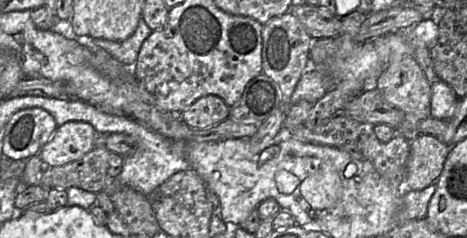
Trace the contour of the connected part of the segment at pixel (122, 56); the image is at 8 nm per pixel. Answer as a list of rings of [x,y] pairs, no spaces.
[[[140,18],[135,32],[124,41],[110,41],[106,39],[92,39],[87,36],[76,38],[80,44],[95,44],[108,52],[122,64],[132,68],[136,63],[138,53],[143,42],[151,34],[152,30],[145,21]]]

